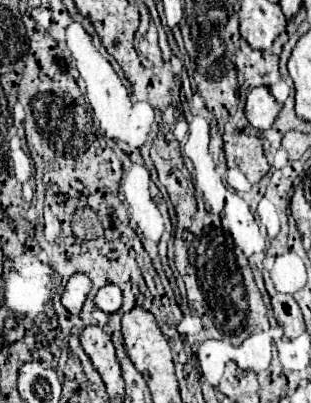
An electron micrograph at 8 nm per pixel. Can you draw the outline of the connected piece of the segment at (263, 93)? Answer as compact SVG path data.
M265 85L255 87L249 95L247 95L247 105L245 105L245 115L249 119L249 123L255 129L269 129L275 121L275 117L281 111L281 103L275 101L275 97L269 93L269 89Z

